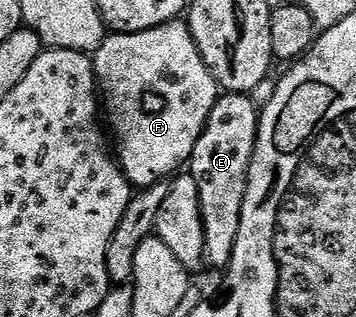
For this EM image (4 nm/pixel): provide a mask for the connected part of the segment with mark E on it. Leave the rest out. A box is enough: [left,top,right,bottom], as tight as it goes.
[189,93,261,268]

